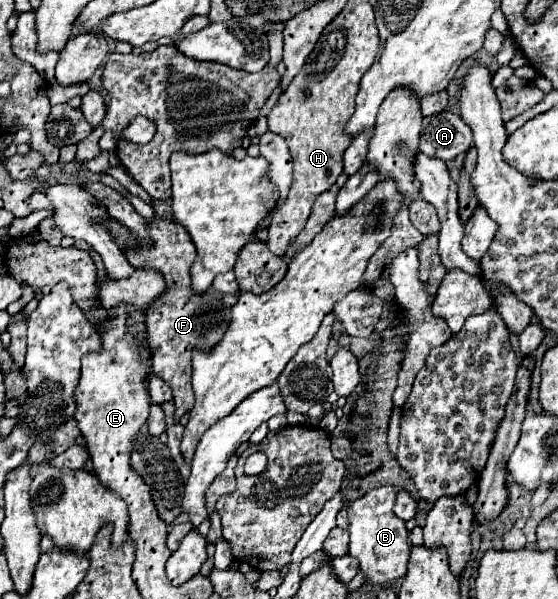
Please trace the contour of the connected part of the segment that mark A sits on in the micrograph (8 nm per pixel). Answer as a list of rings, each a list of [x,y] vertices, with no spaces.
[[[441,111],[423,119],[419,151],[427,157],[451,161],[459,153],[465,153],[473,143],[471,129],[463,119],[451,111]]]

